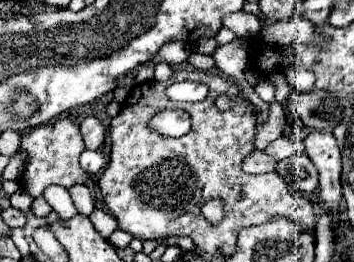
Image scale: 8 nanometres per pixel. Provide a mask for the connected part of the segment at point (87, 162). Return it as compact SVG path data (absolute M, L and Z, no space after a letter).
M84 151L80 155L80 167L90 175L96 175L104 167L104 163L106 163L106 159L104 159L102 151Z

